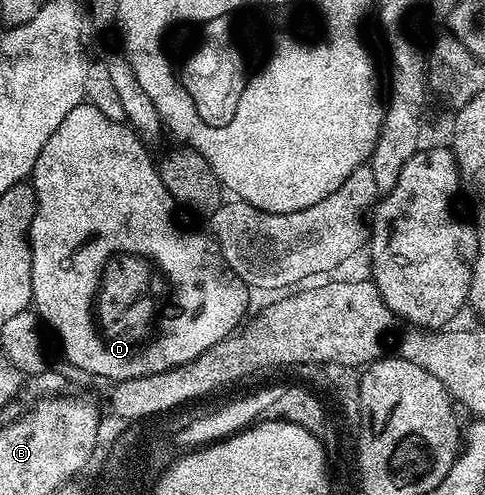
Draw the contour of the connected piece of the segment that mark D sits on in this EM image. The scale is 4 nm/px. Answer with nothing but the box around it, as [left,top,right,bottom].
[29,103,249,383]

